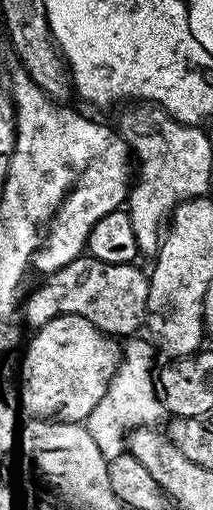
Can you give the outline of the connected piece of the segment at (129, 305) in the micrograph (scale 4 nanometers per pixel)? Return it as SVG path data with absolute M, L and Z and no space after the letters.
M81 256L75 258L75 260L73 260L70 264L66 264L60 270L55 270L52 274L47 275L47 277L41 281L44 283L42 283L36 291L33 289L31 293L27 295L26 310L28 306L29 324L32 325L32 328L39 328L41 326L48 326L51 322L57 321L61 318L89 318L90 321L98 327L98 329L105 330L107 334L111 334L113 336L121 336L120 334L128 334L127 336L135 335L137 332L140 332L140 329L144 326L144 321L148 318L148 306L150 310L150 278L145 271L143 274L138 267L139 265L130 262L123 262L122 264L106 264L102 260L98 260L97 258L91 256Z

